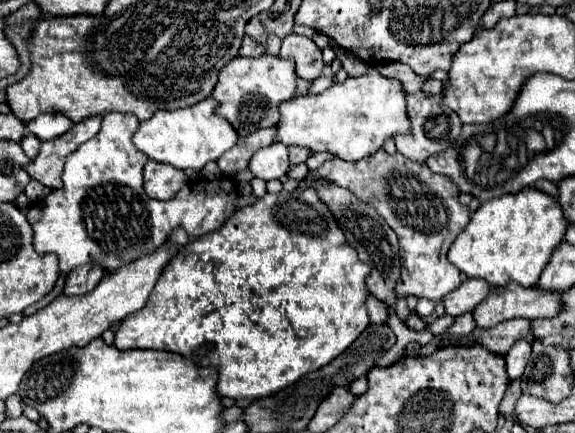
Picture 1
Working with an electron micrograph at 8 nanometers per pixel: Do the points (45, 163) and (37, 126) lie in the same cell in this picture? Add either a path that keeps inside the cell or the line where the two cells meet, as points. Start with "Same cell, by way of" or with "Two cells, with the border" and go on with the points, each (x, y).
Two cells, with the border (42, 141), (53, 140), (54, 138), (57, 138), (58, 136), (65, 134), (70, 128), (72, 128), (73, 123)

